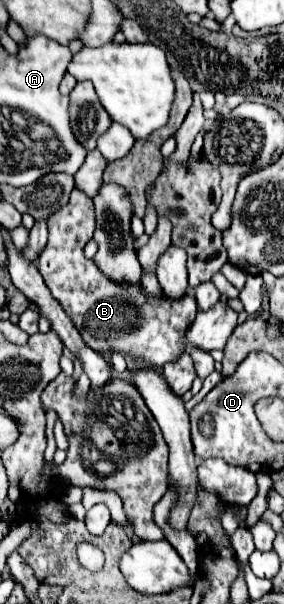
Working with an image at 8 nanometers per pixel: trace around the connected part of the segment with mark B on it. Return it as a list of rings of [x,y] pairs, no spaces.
[[[73,189],[69,203],[49,217],[47,225],[49,225],[49,241],[37,261],[39,273],[43,275],[45,285],[51,289],[53,297],[61,303],[63,311],[67,311],[69,319],[81,333],[83,341],[93,351],[103,355],[109,355],[109,353],[129,355],[137,363],[137,367],[145,367],[145,369],[159,369],[163,367],[163,363],[177,359],[183,353],[183,335],[197,315],[197,301],[191,293],[185,293],[179,299],[171,299],[165,293],[161,293],[159,297],[153,297],[139,285],[117,283],[107,275],[103,275],[103,271],[95,265],[95,261],[83,255],[83,247],[93,237],[93,231],[95,231],[95,211],[93,211],[93,201],[77,189]]]

